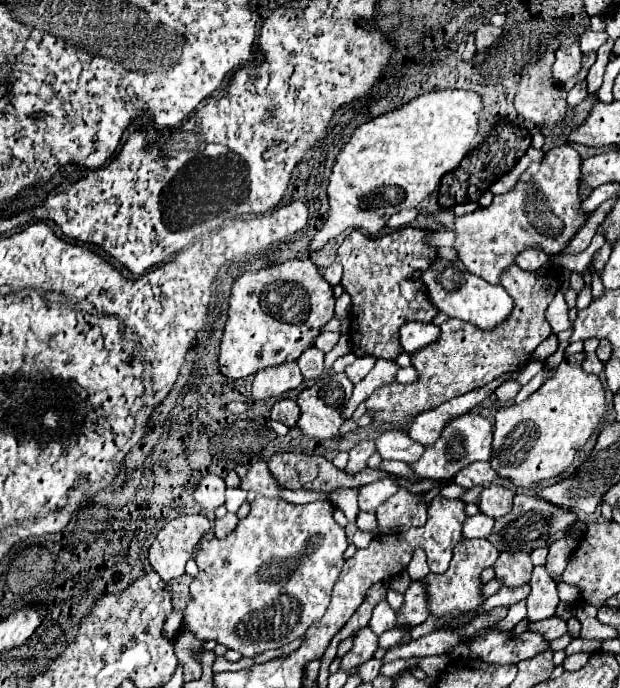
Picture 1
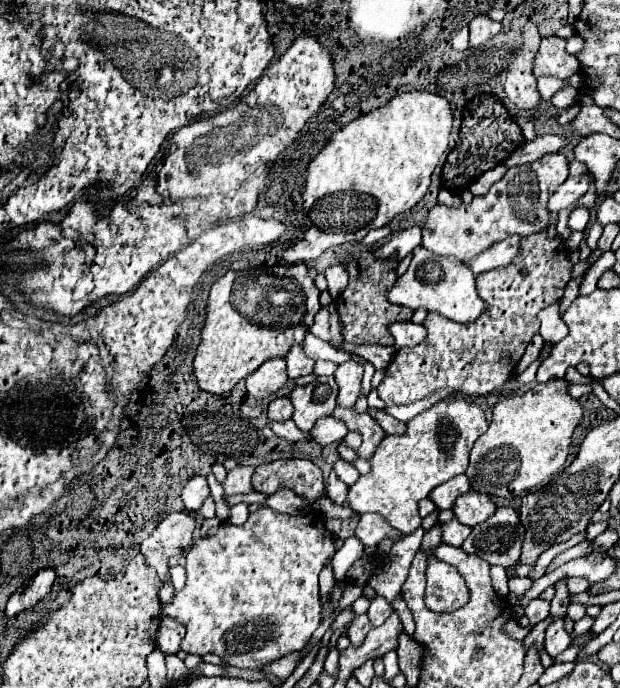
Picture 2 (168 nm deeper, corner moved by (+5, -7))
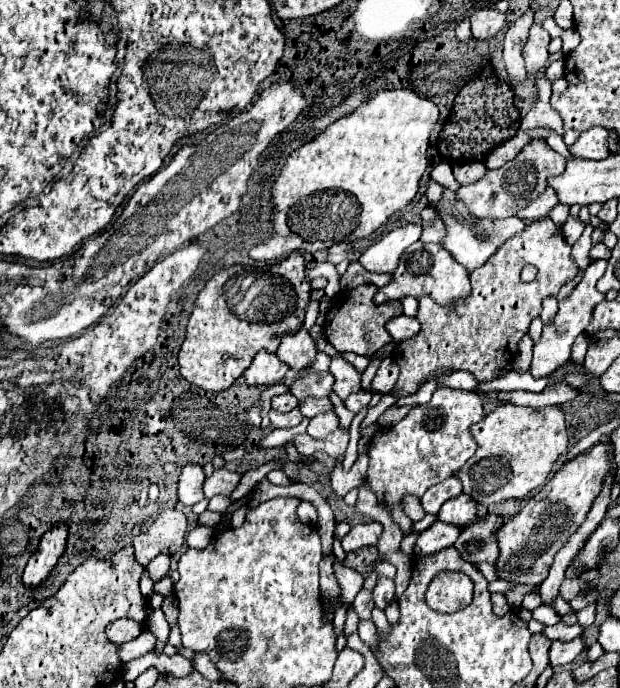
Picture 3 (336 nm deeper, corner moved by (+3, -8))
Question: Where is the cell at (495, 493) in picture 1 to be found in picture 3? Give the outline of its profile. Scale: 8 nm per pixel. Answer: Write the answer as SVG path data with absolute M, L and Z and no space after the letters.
M468 494L450 498L446 500L446 504L442 504L438 512L438 520L446 524L454 524L454 526L464 526L476 518L476 506L478 504Z

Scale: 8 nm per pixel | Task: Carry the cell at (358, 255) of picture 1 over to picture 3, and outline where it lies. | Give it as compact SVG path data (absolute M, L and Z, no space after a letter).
M364 284L354 290L340 290L332 298L330 312L326 314L324 322L324 336L326 340L338 350L338 352L356 352L362 356L372 356L376 354L382 346L392 342L392 336L386 332L386 322L398 314L402 314L402 304L400 302L384 302L384 304L374 304L372 296L378 288L374 284Z

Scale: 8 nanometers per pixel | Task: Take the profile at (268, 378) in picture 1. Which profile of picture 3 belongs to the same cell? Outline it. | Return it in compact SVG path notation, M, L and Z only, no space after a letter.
M260 350L254 356L250 368L244 372L244 378L250 386L272 386L272 384L280 382L288 370L290 370L290 366L280 362L276 354Z

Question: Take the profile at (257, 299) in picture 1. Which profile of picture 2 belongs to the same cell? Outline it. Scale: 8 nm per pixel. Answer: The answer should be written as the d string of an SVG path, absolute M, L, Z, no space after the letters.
M304 263L228 271L220 277L210 289L202 343L194 357L200 389L222 395L268 359L284 357L292 345L302 345L320 311L318 297L320 289L308 277Z

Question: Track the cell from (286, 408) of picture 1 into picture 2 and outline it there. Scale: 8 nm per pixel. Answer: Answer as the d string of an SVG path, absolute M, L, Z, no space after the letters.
M278 397L268 405L268 419L282 423L282 421L288 421L292 417L292 411L294 411L294 407L292 407L290 399Z

